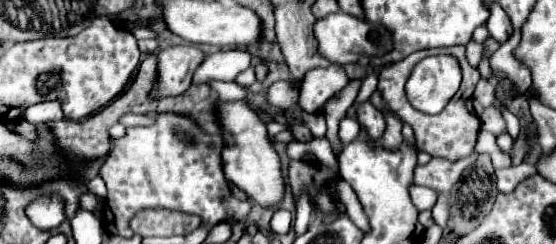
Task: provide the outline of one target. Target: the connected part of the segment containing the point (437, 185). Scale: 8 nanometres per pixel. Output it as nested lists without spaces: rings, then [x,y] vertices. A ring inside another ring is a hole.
[[[472,152],[466,158],[460,160],[444,160],[444,158],[432,158],[424,166],[416,166],[414,170],[414,184],[428,186],[436,192],[450,192],[452,186],[460,180],[462,172],[472,166],[478,158],[478,152]]]

